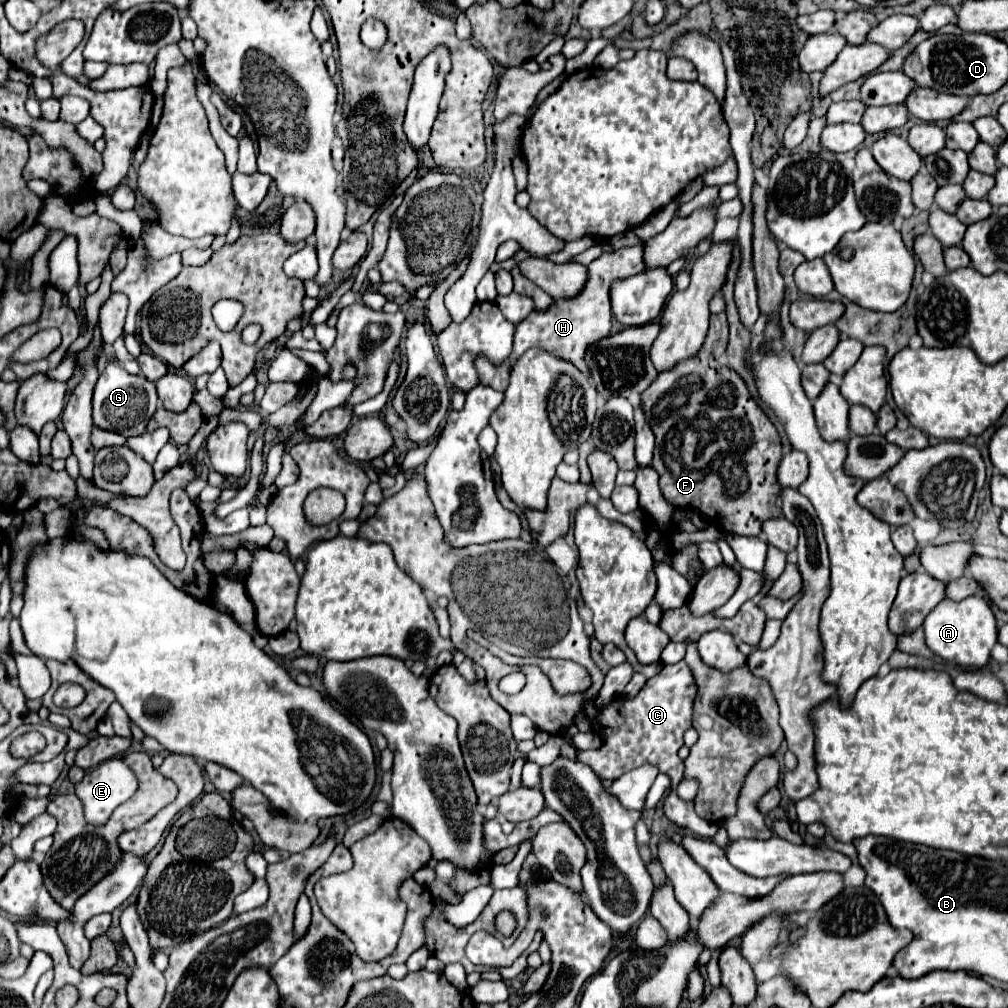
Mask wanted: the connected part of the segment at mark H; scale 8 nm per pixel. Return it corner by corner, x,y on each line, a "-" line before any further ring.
643,246
619,248
613,254
603,254
597,260
593,260
587,266
587,270
589,270
589,278
585,282
585,290
581,290
577,298
553,300
549,308
533,310
523,322
517,324
513,354
505,362
501,362
501,366
493,366
493,362
485,362
485,358
477,358
477,374
481,374
481,384
489,384
495,390
505,390
513,362
533,346
539,346
543,350
549,350
549,354
557,358
565,358
567,362
573,362
573,366
577,366
577,370
581,370
589,378
589,366
585,366
585,350
589,350
593,342
611,336
609,286
617,278
627,278
643,272

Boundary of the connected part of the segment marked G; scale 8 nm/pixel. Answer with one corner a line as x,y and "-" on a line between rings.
107,364
97,380
93,394
93,424
111,432
119,432
127,438
145,434
147,424
157,410
157,390
155,384
143,376
133,376
125,372
119,364

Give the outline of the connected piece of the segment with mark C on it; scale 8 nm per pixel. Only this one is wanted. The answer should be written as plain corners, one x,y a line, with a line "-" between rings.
681,660
673,666
663,666
663,670
653,676
651,680
647,680
647,684
641,688
641,692
635,696
635,698
615,698
613,702
597,708
595,700
597,700
597,694
593,698
589,698
589,702
585,702
585,718
589,720
591,728
595,734
601,736
603,740
603,746
599,750
585,750
585,752
577,752
577,758
589,766
593,766
593,770
597,772
597,776
601,776
603,780
607,782
613,782
617,780
621,774
633,770
633,768
639,768
643,764
653,764
659,768
659,772
667,774
671,778
671,788
669,788
669,794
665,798
665,804
663,804
663,812
665,812
665,818
673,824
677,824
679,828
689,828
693,834
699,834
701,838
713,838
717,834
717,824
711,824
711,822
705,822
703,818
699,818
693,810
693,802
687,802
687,800
681,800
677,796
677,786
679,782
683,780
683,762
679,760
677,756
677,750
683,746
683,732
687,728
691,728
693,724
693,702
697,698
697,684
695,684
695,678
689,670
689,666

